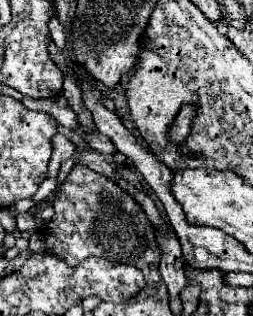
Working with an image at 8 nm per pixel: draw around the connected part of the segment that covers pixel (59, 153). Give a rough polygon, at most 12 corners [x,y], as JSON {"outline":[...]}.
{"outline":[[52,136],[52,158],[48,176],[56,178],[60,164],[74,156],[74,144],[62,136]]}

